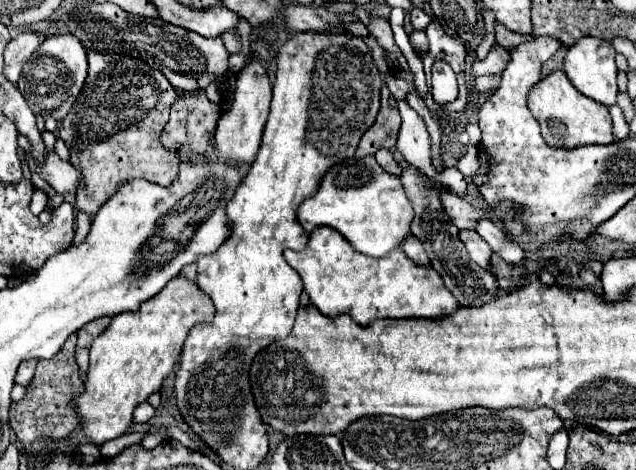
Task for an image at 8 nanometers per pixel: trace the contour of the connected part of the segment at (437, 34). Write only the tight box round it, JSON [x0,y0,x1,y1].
[423,22,467,114]

